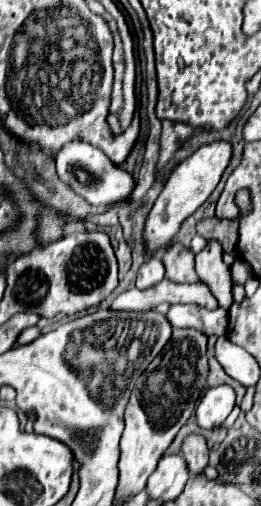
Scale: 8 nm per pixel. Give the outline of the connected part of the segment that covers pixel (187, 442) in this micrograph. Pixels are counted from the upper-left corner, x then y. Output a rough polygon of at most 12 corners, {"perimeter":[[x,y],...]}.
{"perimeter":[[187,434],[181,454],[191,474],[205,470],[209,448],[203,434]]}

